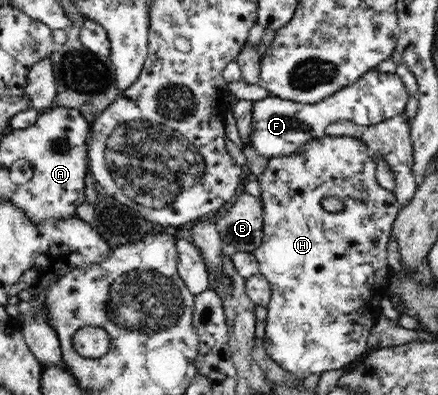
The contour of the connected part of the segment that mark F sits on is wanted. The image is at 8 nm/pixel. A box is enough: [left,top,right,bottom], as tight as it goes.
[250,69,410,160]

